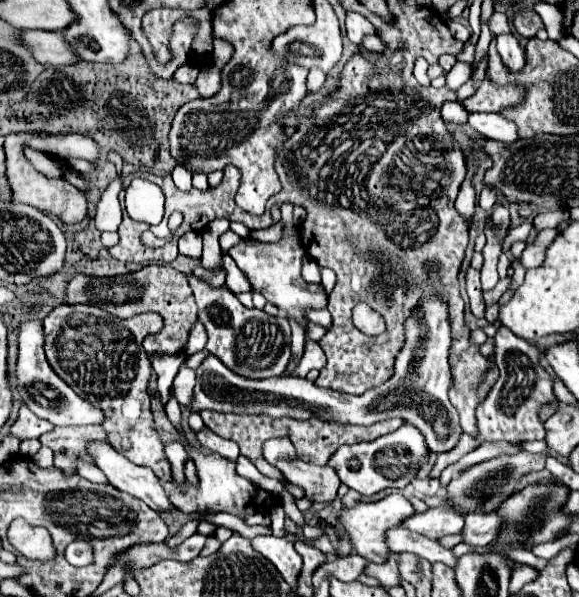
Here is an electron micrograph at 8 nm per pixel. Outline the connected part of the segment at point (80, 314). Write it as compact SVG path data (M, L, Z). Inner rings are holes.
M57 305L45 317L43 327L49 365L79 397L105 411L101 427L113 449L135 465L153 469L159 479L169 481L169 461L153 425L151 395L147 391L153 365L141 345L145 335L163 327L161 315L141 313L131 319L117 319L95 305Z

